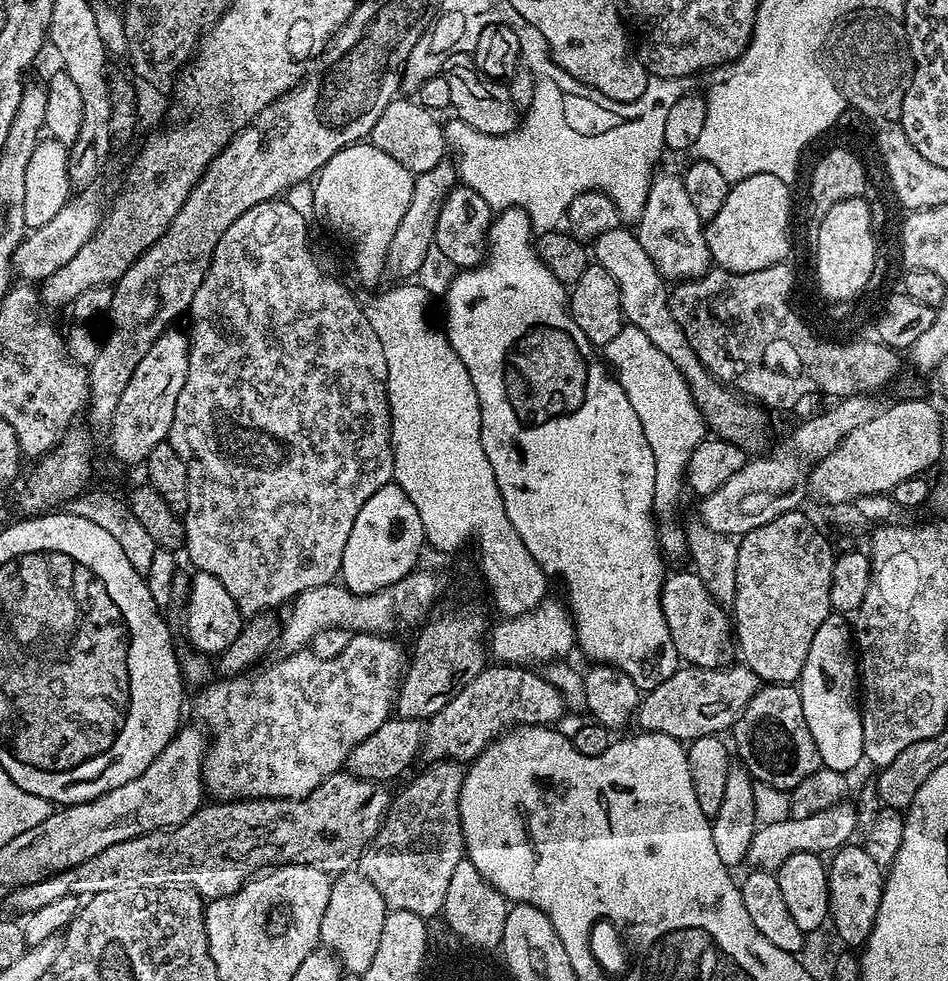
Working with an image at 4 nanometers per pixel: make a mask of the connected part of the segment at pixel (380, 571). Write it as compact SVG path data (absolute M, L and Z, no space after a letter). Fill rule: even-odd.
M389 482L358 510L358 518L350 526L350 538L346 538L346 550L342 550L339 579L355 596L385 591L412 573L419 565L416 563L423 548L426 548L424 527L414 502L395 482Z

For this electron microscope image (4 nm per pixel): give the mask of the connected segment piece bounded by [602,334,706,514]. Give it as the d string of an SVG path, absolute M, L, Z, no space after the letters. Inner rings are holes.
M622 334L618 338L613 338L602 350L602 356L610 365L611 371L614 373L616 381L622 386L622 390L626 394L626 398L630 398L630 406L634 406L634 414L638 414L638 422L642 422L642 434L646 434L646 442L650 442L650 454L654 454L654 502L652 503L653 513L672 512L676 508L676 503L680 500L680 484L682 488L682 481L686 476L686 465L690 454L701 440L706 436L706 425L704 423L704 416L700 412L700 408L694 402L692 391L688 388L686 378L680 372L677 372L676 367L672 364L670 358L666 354L662 354L662 350L658 350L658 346L654 346L654 342L650 342L650 338L639 334Z

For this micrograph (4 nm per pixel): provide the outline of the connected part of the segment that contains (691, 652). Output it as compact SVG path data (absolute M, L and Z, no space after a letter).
M695 571L665 575L660 601L666 626L670 626L670 638L674 638L674 646L685 665L694 668L723 668L733 663L733 621L725 605L719 604L710 590L706 590L702 578L698 578Z

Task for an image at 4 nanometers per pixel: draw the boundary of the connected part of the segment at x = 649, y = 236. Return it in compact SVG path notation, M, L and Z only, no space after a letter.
M679 175L660 176L649 183L644 207L640 209L635 234L641 240L642 250L650 254L654 266L665 278L695 278L704 275L710 268L708 237L705 221L698 218L698 210L686 194L686 186Z

